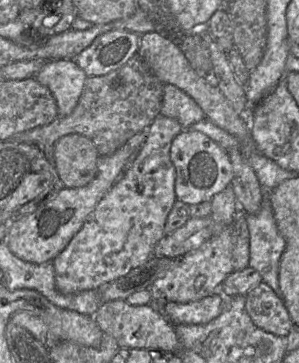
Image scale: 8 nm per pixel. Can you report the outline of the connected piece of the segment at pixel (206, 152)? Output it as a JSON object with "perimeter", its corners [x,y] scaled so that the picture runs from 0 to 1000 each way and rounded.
{"perimeter":[[[609,358],[575,388],[569,438],[585,463],[582,526],[589,548],[625,565],[702,554],[729,529],[769,510],[776,490],[776,452],[763,421],[702,377],[666,361]]]}

